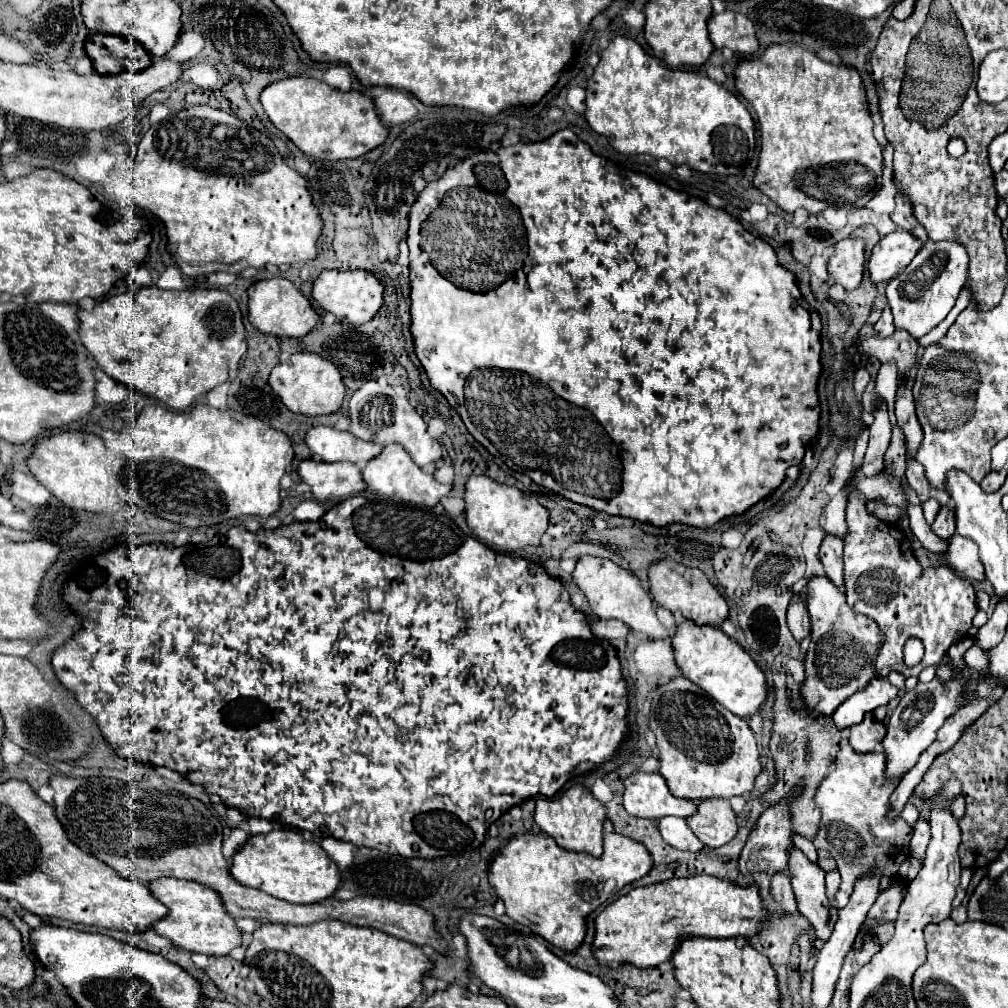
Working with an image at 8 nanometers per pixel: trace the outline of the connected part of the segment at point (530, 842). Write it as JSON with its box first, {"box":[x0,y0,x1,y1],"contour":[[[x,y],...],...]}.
{"box":[489,832,651,952],"contour":[[[605,832],[603,854],[599,858],[589,856],[587,852],[563,850],[561,846],[555,844],[551,836],[545,834],[515,834],[493,854],[489,864],[489,884],[495,890],[495,894],[503,900],[509,918],[523,926],[529,926],[537,936],[547,940],[551,946],[573,952],[583,942],[585,916],[589,916],[595,908],[607,902],[623,886],[645,876],[649,870],[651,854],[647,852],[647,848],[617,832]]]}

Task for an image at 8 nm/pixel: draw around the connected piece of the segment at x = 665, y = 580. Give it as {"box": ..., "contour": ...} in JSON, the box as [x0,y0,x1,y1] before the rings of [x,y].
{"box":[647,560,729,624],"contour":[[[655,560],[649,564],[647,576],[649,576],[651,598],[659,602],[663,608],[677,612],[687,620],[693,620],[695,624],[715,624],[727,618],[729,608],[725,598],[717,592],[717,588],[699,568],[689,568],[675,560]]]}

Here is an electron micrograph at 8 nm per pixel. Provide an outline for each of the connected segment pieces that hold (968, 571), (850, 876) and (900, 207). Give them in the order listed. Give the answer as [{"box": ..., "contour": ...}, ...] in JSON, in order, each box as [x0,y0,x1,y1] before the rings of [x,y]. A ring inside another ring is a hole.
[{"box":[943,534,985,580],"contour":[[[953,534],[947,542],[949,542],[949,546],[943,552],[945,566],[951,568],[953,572],[957,572],[963,578],[969,578],[969,580],[985,580],[983,564],[979,560],[975,542],[971,538],[963,538],[959,534]]]},{"box":[813,738,913,908],"contour":[[[843,738],[839,742],[835,768],[823,778],[815,794],[815,804],[821,810],[821,820],[813,844],[817,850],[819,848],[829,850],[831,856],[837,860],[837,868],[841,874],[841,886],[835,896],[837,908],[843,908],[847,904],[853,892],[855,878],[859,878],[873,862],[879,862],[879,866],[885,870],[883,888],[887,888],[893,882],[899,882],[895,870],[909,854],[909,840],[913,828],[909,828],[901,818],[895,822],[889,822],[885,818],[887,802],[891,792],[895,790],[895,784],[887,784],[883,768],[885,768],[883,752],[857,754],[849,746],[848,740]]]},{"box":[891,192,927,244],"contour":[[[897,192],[895,195],[895,210],[891,212],[891,220],[897,224],[897,228],[903,228],[907,232],[911,232],[913,236],[917,236],[923,244],[927,244],[927,232],[923,226],[917,224],[913,212],[911,212],[911,201],[903,192]]]}]

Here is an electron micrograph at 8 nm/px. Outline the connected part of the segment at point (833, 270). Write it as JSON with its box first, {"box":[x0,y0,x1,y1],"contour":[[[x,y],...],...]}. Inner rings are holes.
{"box":[827,238,865,290],"contour":[[[845,238],[835,244],[835,254],[827,262],[829,280],[843,286],[845,290],[855,290],[865,274],[865,250],[861,238]]]}

